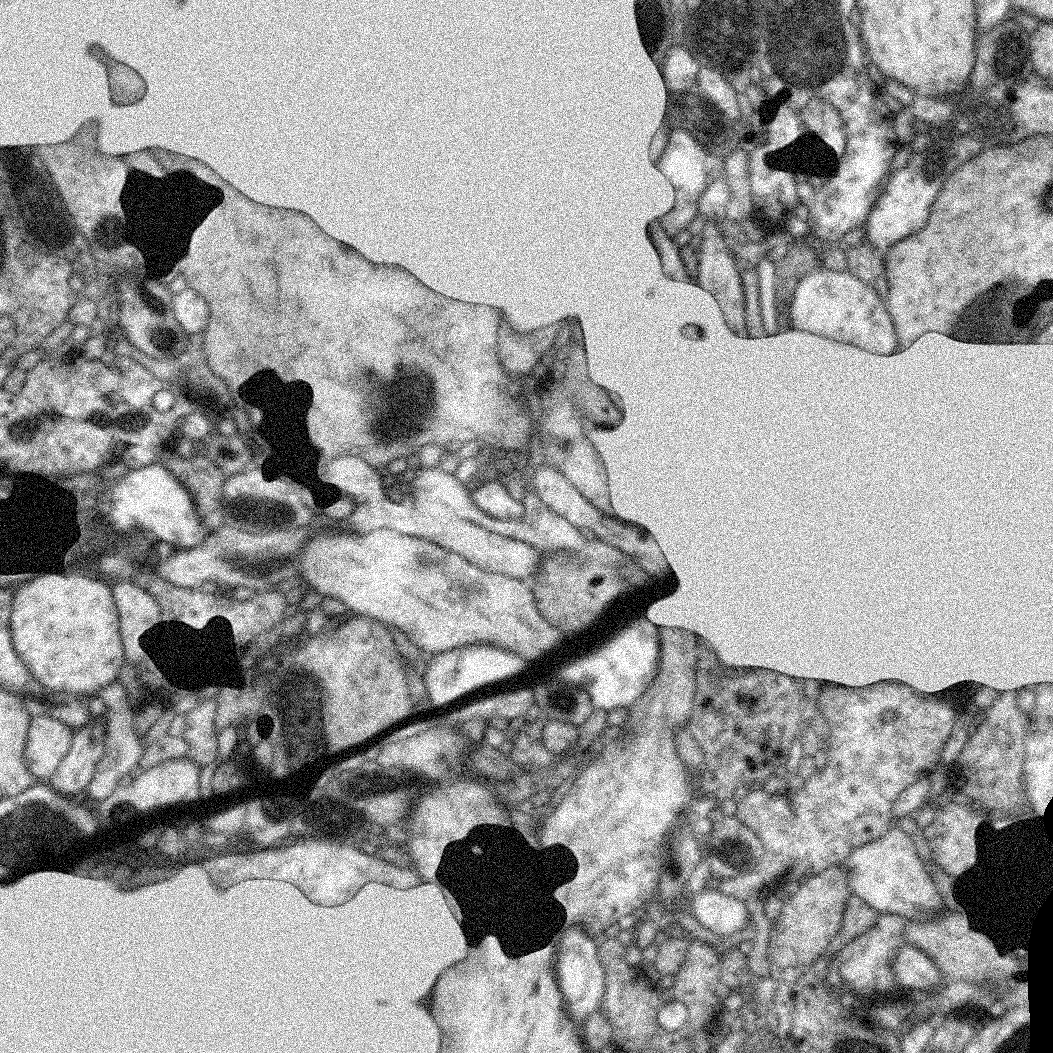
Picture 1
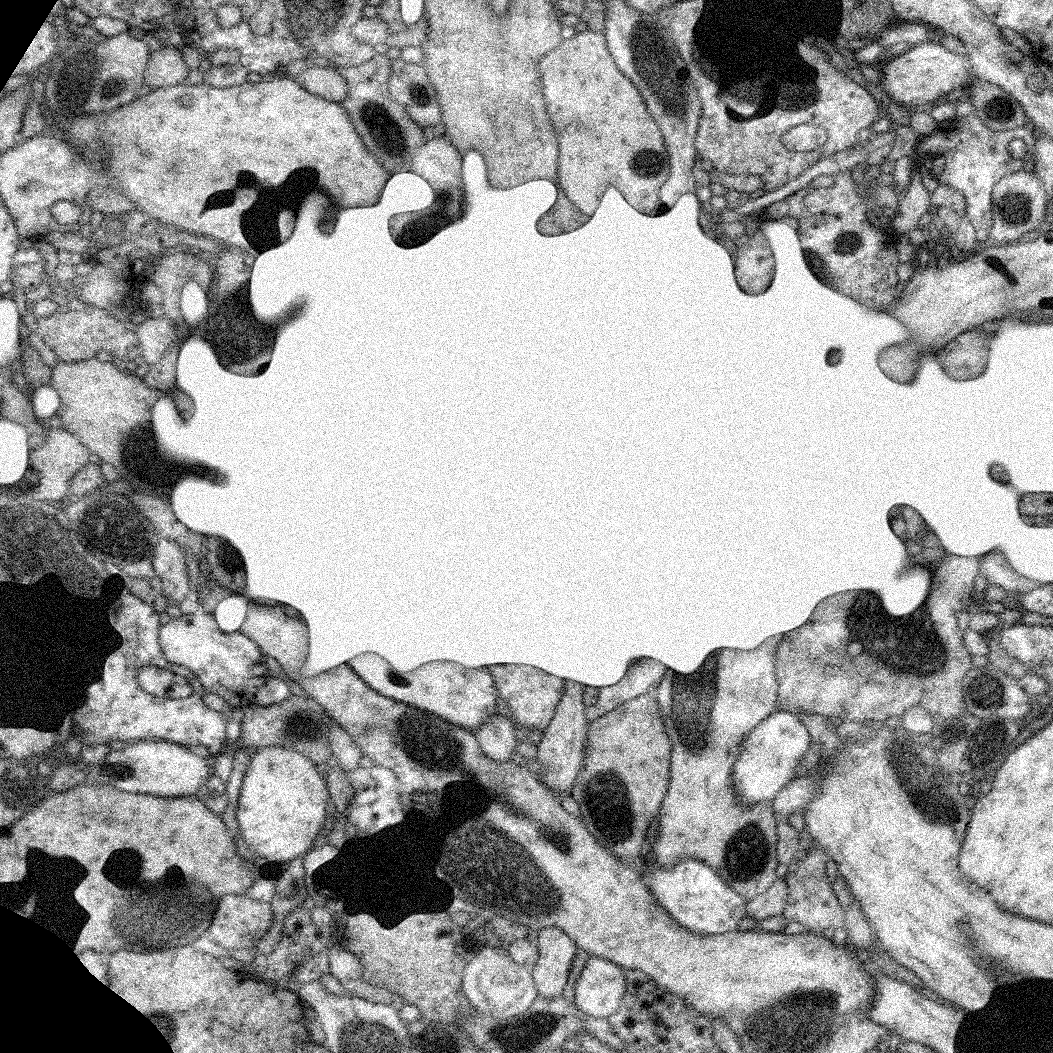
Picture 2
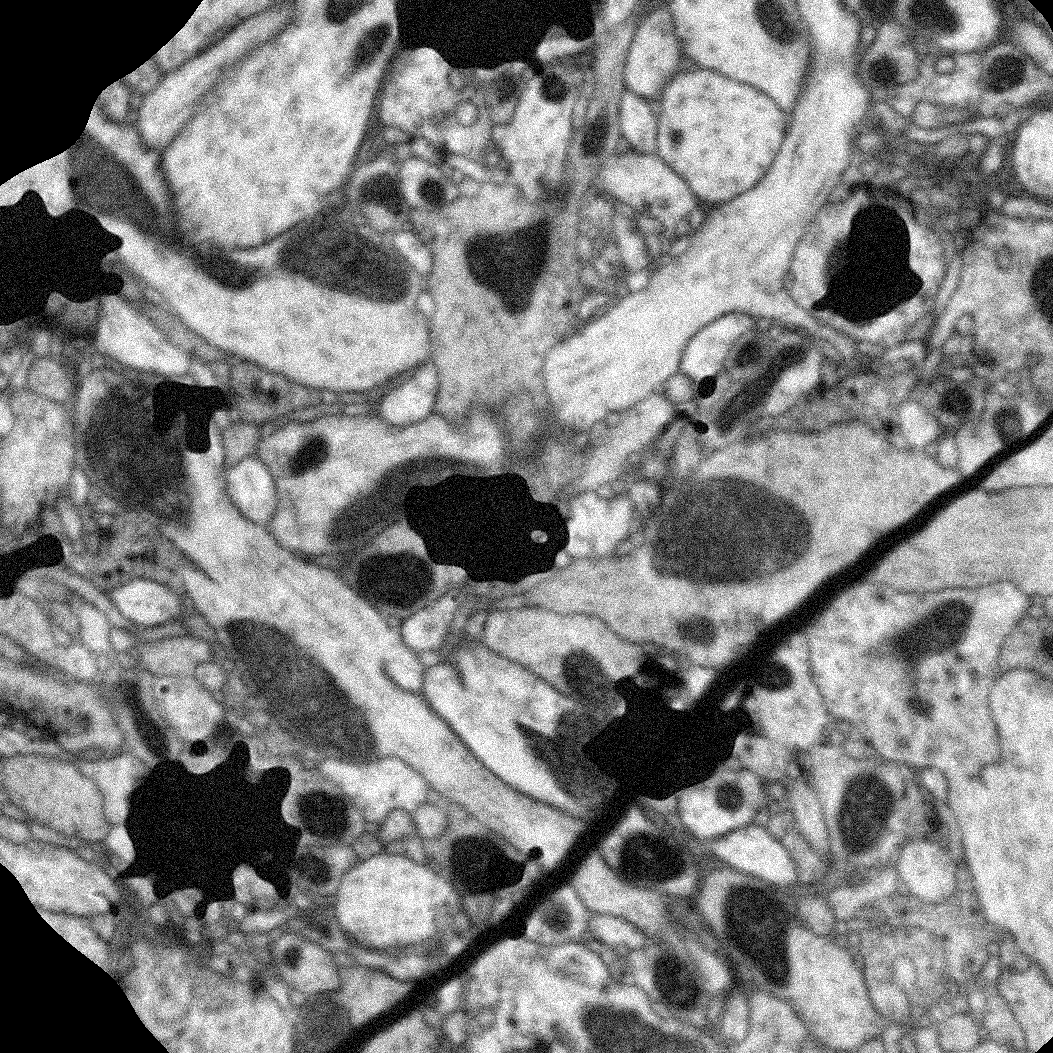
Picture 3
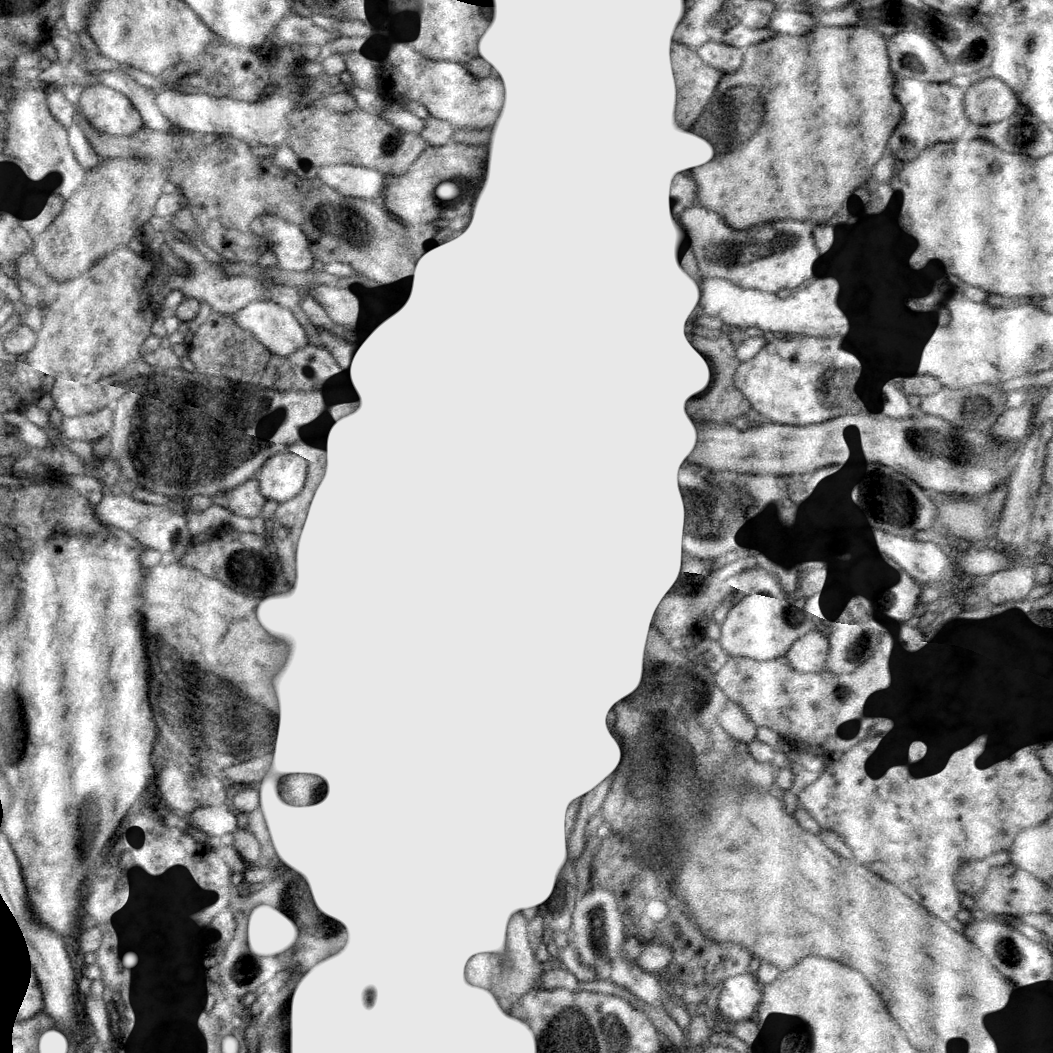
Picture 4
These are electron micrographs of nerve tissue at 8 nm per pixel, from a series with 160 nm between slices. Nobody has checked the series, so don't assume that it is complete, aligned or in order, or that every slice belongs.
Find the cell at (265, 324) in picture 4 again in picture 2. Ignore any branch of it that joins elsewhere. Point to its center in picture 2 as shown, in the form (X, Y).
(601, 988)

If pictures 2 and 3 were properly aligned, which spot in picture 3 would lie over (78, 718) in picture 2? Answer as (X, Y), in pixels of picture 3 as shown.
(502, 1051)

